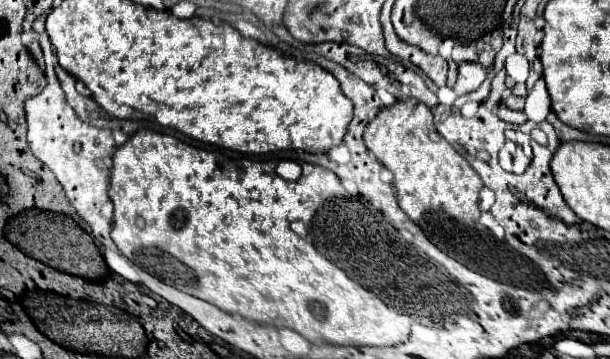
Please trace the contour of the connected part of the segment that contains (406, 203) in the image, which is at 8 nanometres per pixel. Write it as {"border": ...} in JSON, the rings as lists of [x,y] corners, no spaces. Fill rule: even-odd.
{"border":[[[406,98],[386,106],[366,126],[364,142],[368,150],[394,174],[394,186],[400,208],[416,222],[424,234],[448,256],[456,258],[468,268],[476,268],[480,274],[498,282],[510,282],[520,288],[544,288],[548,286],[542,270],[520,252],[500,252],[500,242],[494,234],[480,224],[478,194],[482,190],[482,178],[444,138],[430,138],[434,134],[432,112],[426,104]]]}

